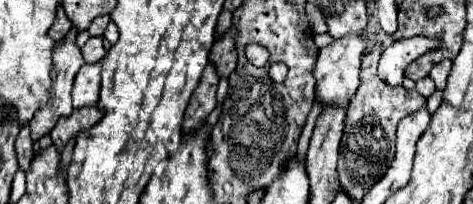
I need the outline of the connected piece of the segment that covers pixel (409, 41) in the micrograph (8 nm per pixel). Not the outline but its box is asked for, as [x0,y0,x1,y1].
[379,37,435,85]

